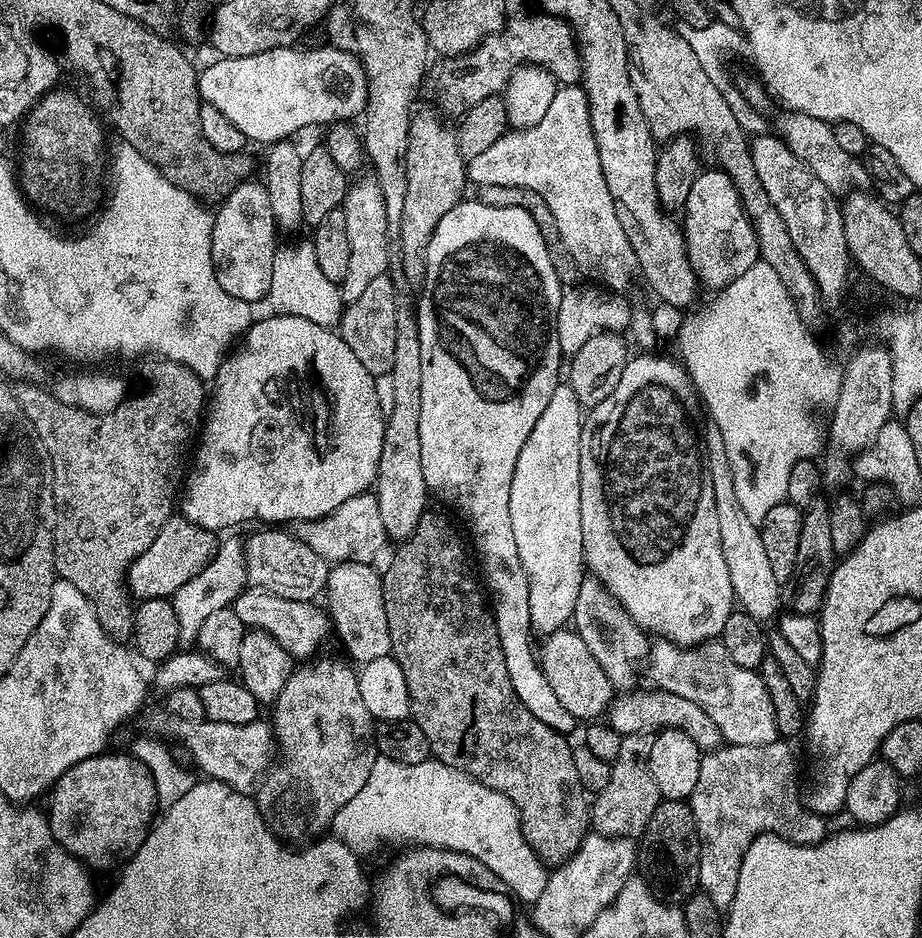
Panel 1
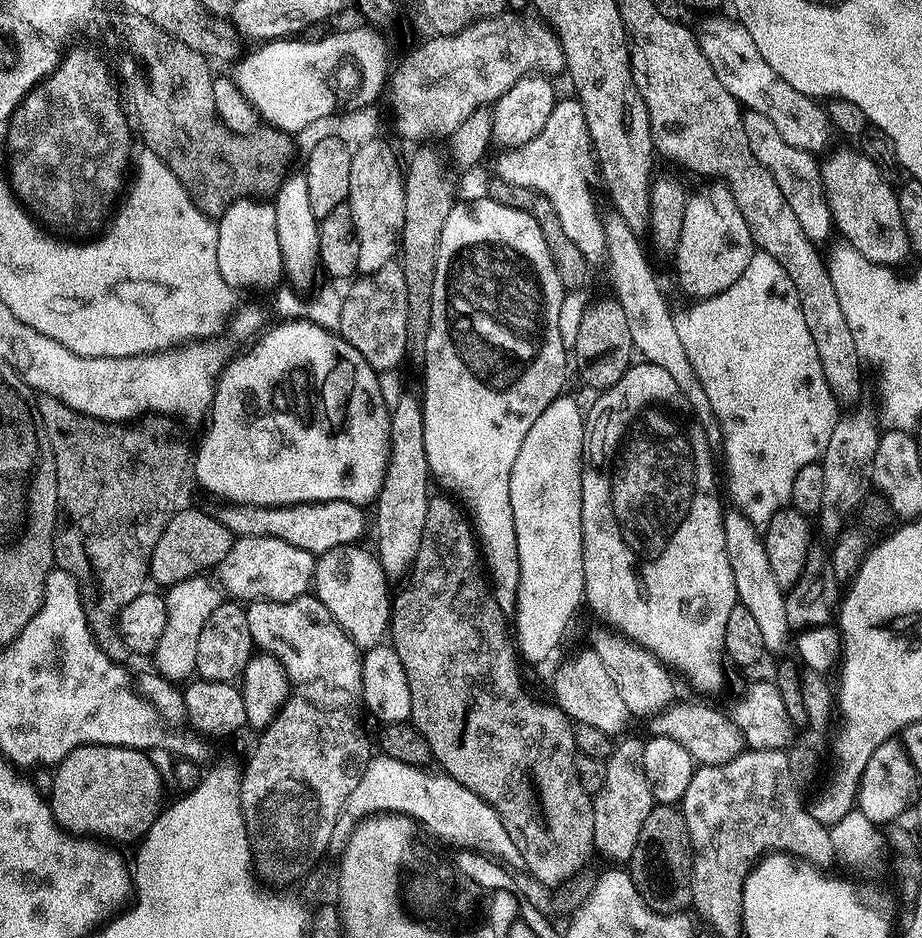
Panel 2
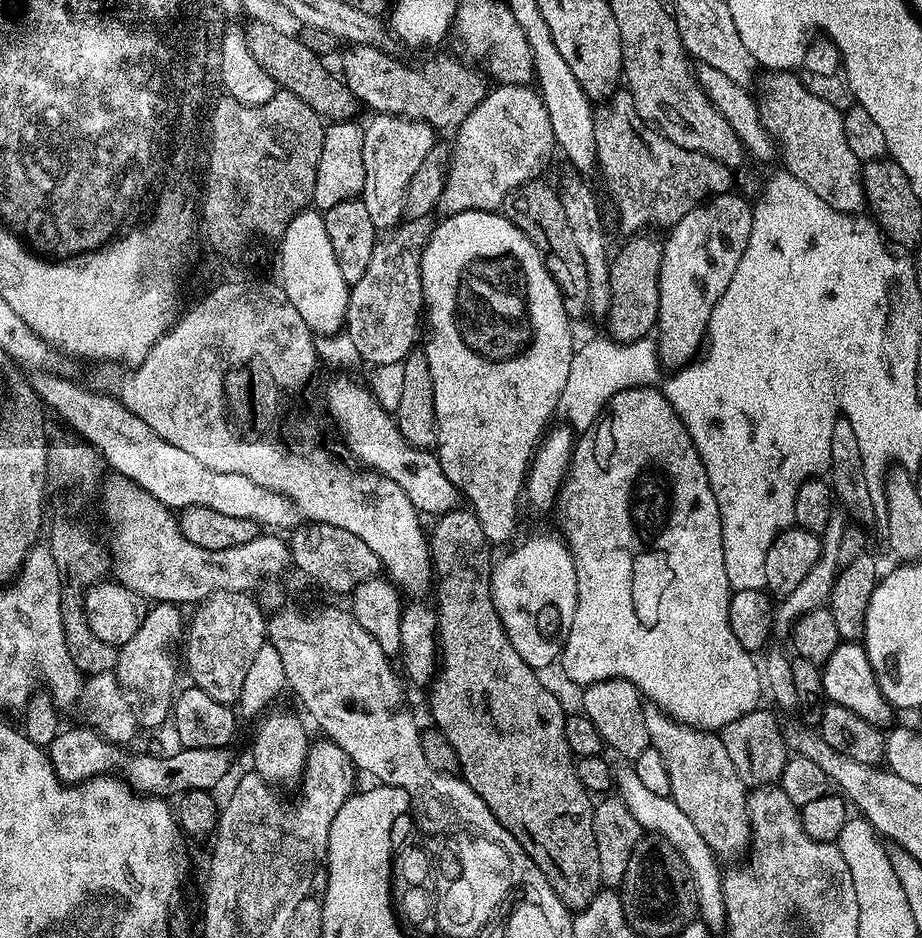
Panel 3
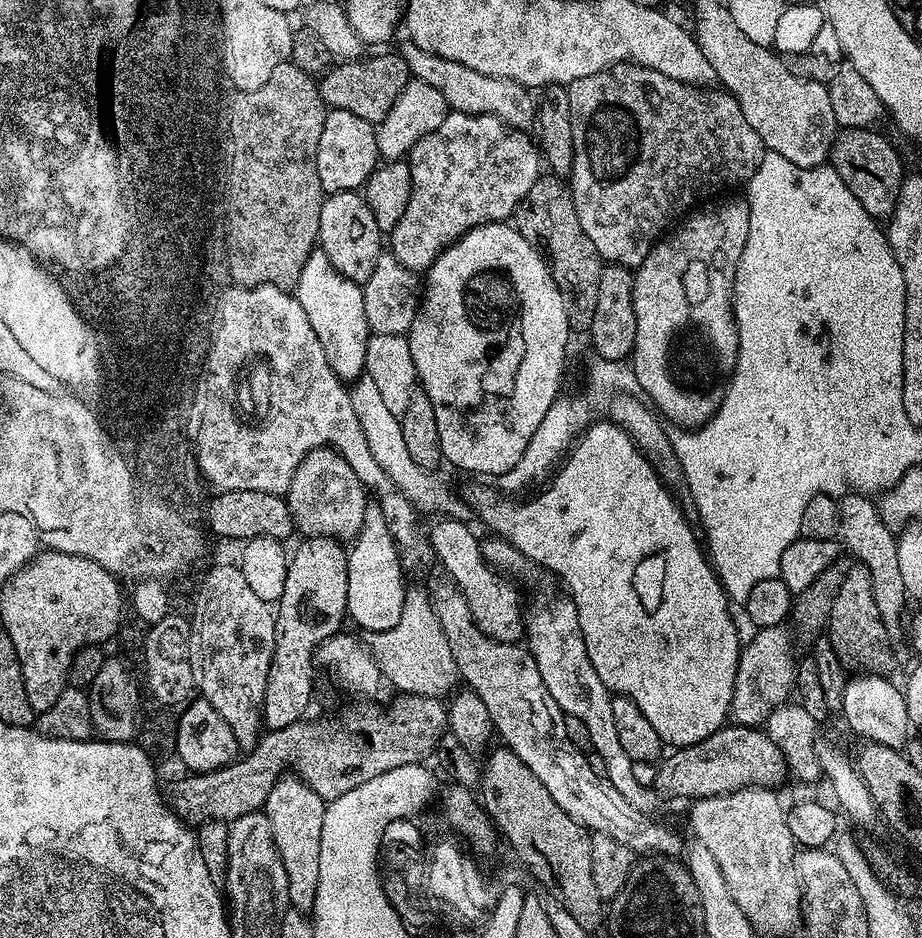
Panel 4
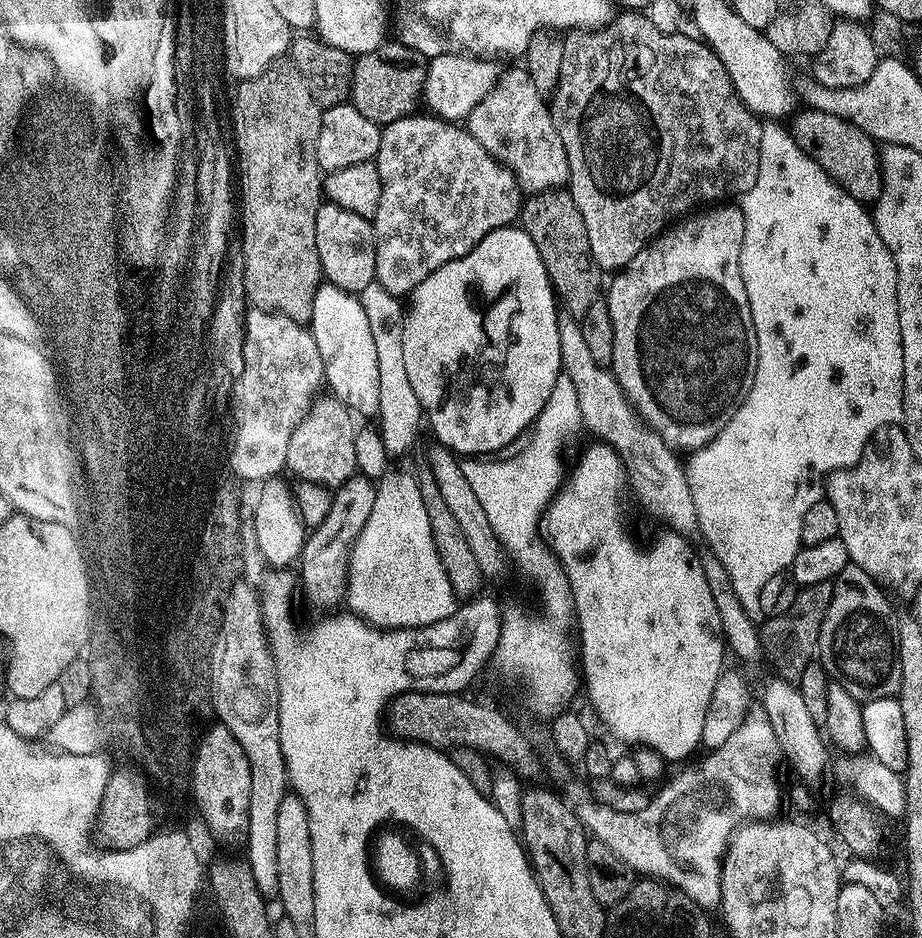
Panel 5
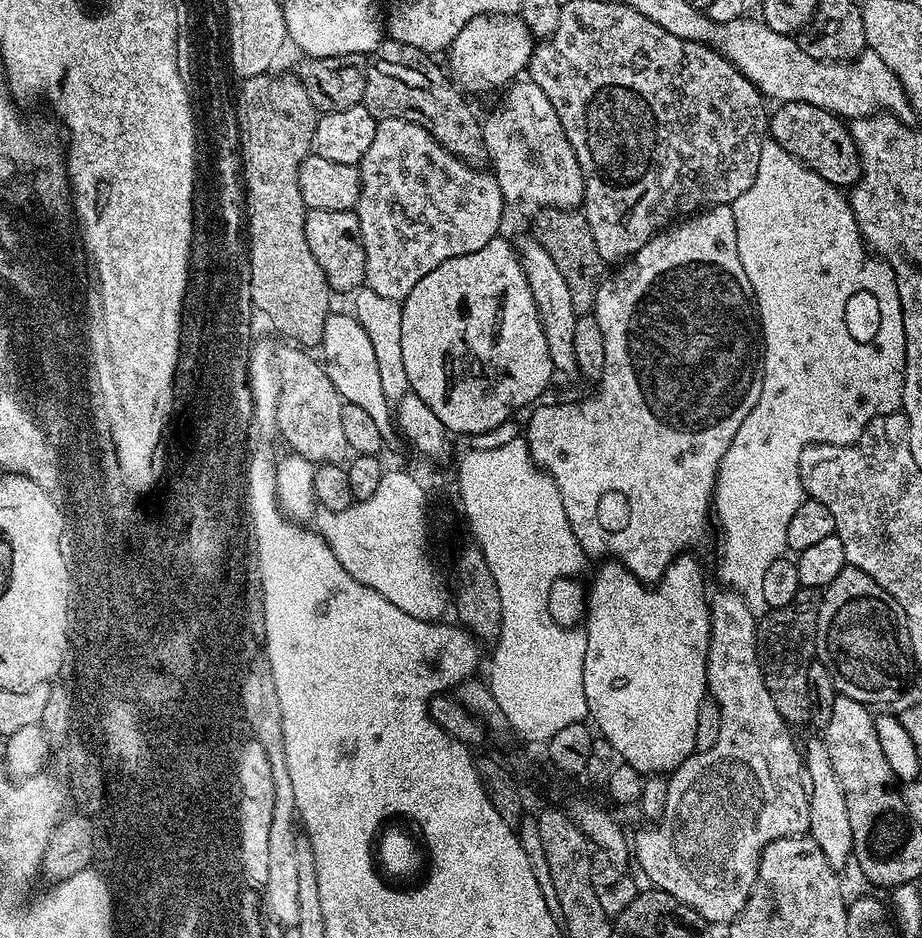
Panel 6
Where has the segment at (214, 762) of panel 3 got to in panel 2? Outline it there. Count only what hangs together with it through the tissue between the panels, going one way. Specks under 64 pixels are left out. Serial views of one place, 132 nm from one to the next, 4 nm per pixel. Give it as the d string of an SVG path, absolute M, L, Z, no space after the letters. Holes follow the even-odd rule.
M83 744L55 765L52 776L50 807L56 823L73 834L97 834L111 841L143 838L161 811L160 799L164 796L162 774L154 766L151 755L138 748Z

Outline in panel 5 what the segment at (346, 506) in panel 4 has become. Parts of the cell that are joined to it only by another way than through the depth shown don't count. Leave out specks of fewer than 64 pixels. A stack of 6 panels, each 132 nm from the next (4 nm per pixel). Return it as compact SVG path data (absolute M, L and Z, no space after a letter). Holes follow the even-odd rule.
M319 399L296 428L286 450L286 468L296 475L297 481L320 484L327 490L335 490L346 483L351 476L357 475L354 446L358 431L357 421L339 400Z

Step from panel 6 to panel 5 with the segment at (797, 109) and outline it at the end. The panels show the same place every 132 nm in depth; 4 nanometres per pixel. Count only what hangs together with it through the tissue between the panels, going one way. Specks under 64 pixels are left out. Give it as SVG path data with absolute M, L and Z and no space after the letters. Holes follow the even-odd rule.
M811 106L806 110L800 117L797 115L796 122L790 126L792 136L800 149L810 154L810 158L814 158L814 162L818 162L818 166L822 166L828 177L838 186L842 186L842 190L846 190L850 198L865 206L875 205L878 197L884 192L877 141L858 130L858 126L848 120L838 118L834 114L826 114Z

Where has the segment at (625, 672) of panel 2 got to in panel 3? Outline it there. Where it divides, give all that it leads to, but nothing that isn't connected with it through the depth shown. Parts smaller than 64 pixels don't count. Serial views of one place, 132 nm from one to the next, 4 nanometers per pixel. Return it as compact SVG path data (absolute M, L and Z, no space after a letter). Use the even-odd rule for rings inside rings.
M651 702L644 705L644 717L649 745L654 750L658 750L658 754L662 754L662 762L666 762L666 771L670 774L671 798L674 802L678 802L678 810L682 810L686 818L694 822L698 834L706 838L706 842L717 857L736 856L739 852L747 853L752 842L752 824L748 821L746 783L739 776L729 755L726 754L719 735L712 730L691 728L688 724L678 722Z

